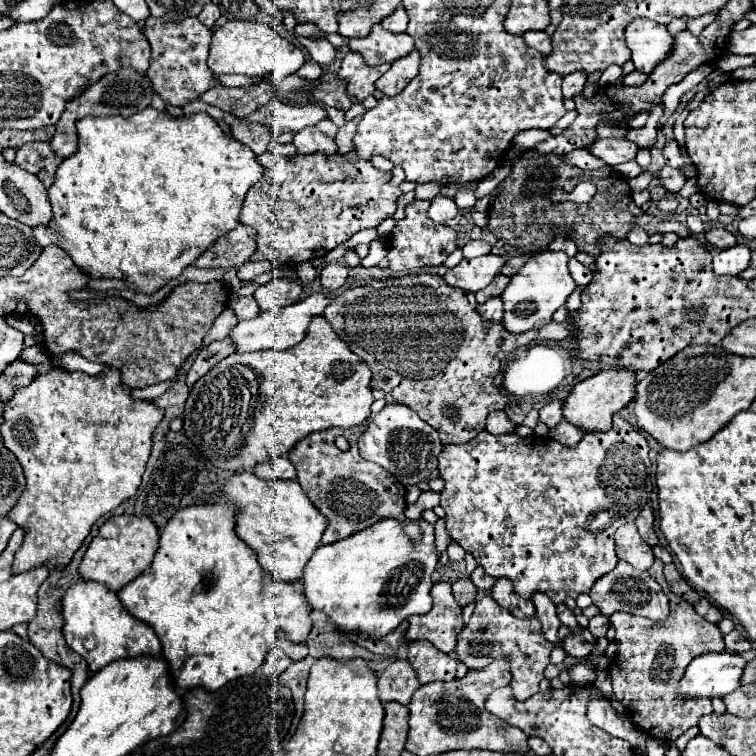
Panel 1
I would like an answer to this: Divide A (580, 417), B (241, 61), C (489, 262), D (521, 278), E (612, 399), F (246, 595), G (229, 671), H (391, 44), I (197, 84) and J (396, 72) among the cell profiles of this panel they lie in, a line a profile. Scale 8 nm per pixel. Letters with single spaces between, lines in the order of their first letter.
A E
B
C
D
F G
H
I
J

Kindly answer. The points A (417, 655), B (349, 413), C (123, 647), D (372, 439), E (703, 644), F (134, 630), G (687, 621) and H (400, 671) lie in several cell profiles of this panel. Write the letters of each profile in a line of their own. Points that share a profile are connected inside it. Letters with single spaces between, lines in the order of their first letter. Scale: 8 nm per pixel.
A
B
C F
D
E G
H

